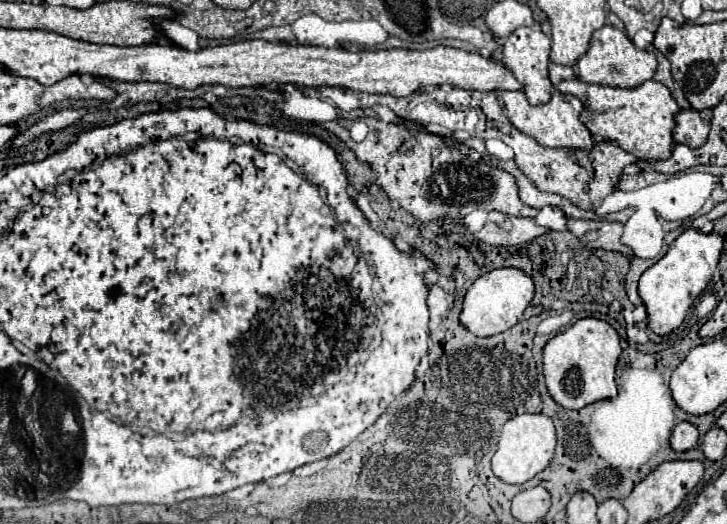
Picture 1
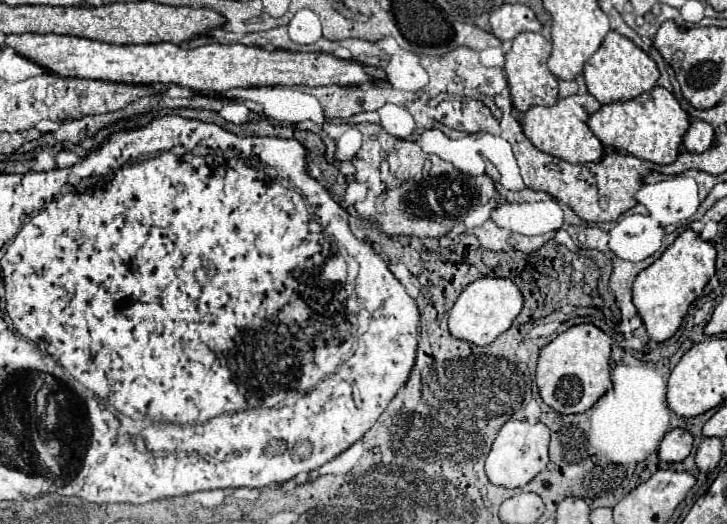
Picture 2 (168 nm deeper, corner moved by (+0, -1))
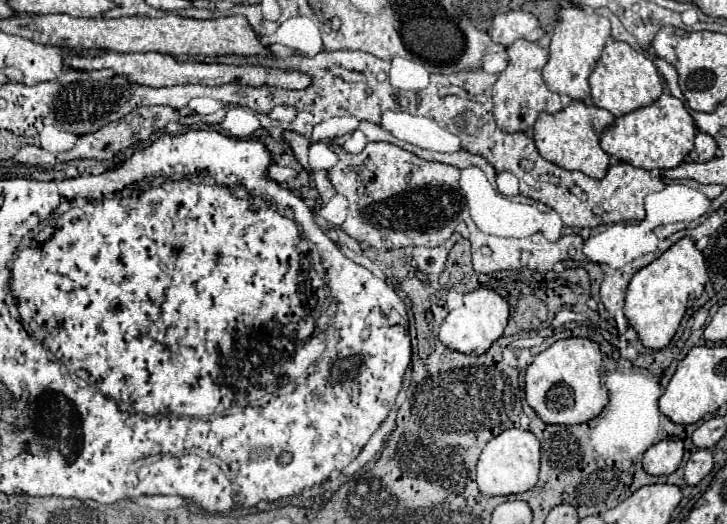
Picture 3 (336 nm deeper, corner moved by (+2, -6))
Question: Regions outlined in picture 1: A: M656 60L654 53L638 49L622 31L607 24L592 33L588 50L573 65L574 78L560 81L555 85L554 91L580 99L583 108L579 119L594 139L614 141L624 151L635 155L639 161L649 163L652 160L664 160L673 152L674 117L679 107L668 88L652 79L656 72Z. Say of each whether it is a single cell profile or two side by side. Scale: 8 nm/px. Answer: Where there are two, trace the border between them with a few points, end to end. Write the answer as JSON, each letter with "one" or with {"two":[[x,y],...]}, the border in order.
{"A":{"two":[[575,76],[589,83],[596,82],[627,88],[636,86],[649,78],[651,79]]}}

